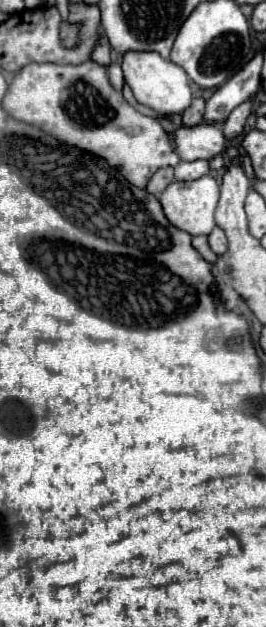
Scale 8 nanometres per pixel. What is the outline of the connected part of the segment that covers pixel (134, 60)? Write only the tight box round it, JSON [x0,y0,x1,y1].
[120,50,192,114]

